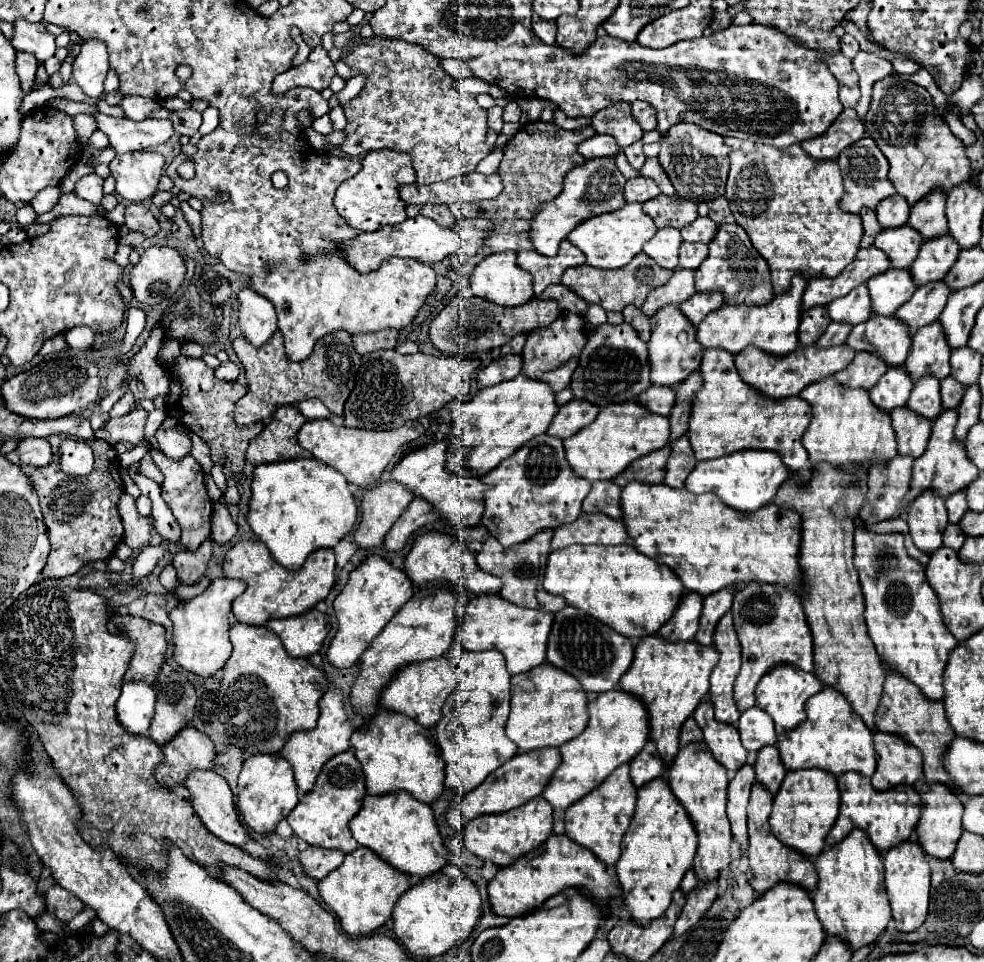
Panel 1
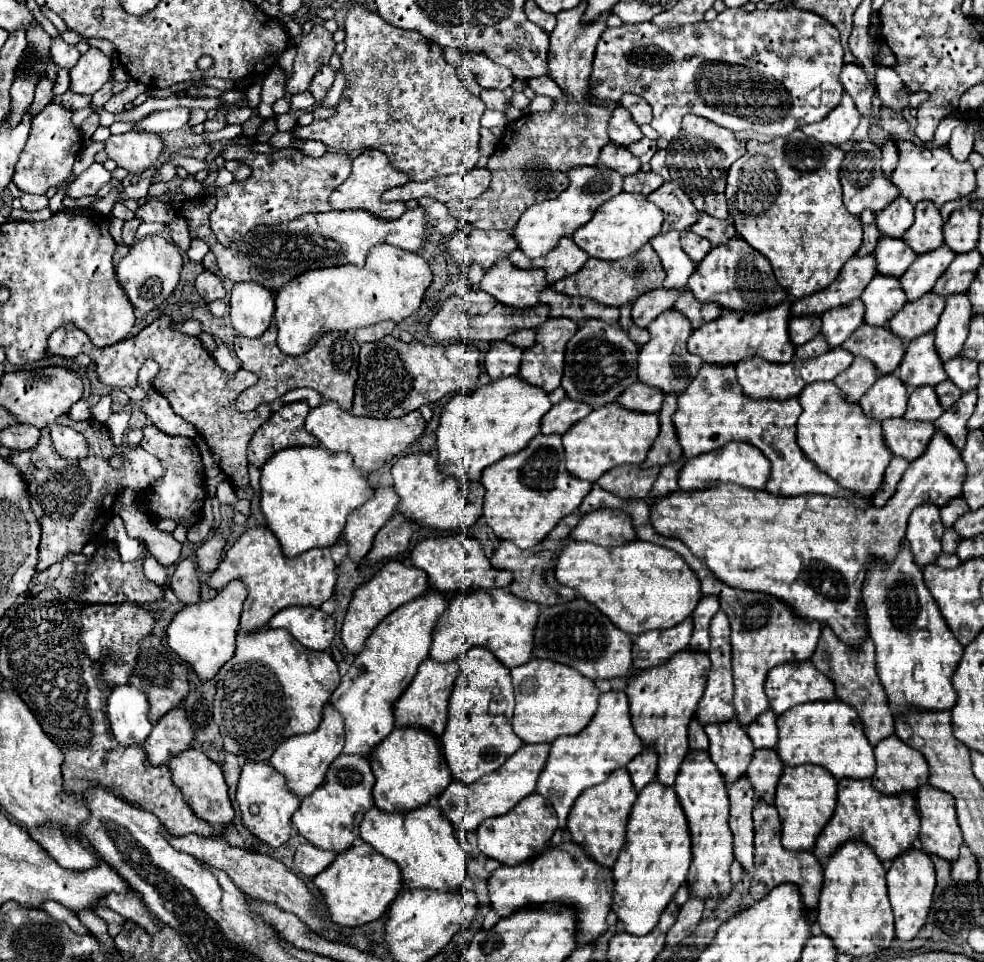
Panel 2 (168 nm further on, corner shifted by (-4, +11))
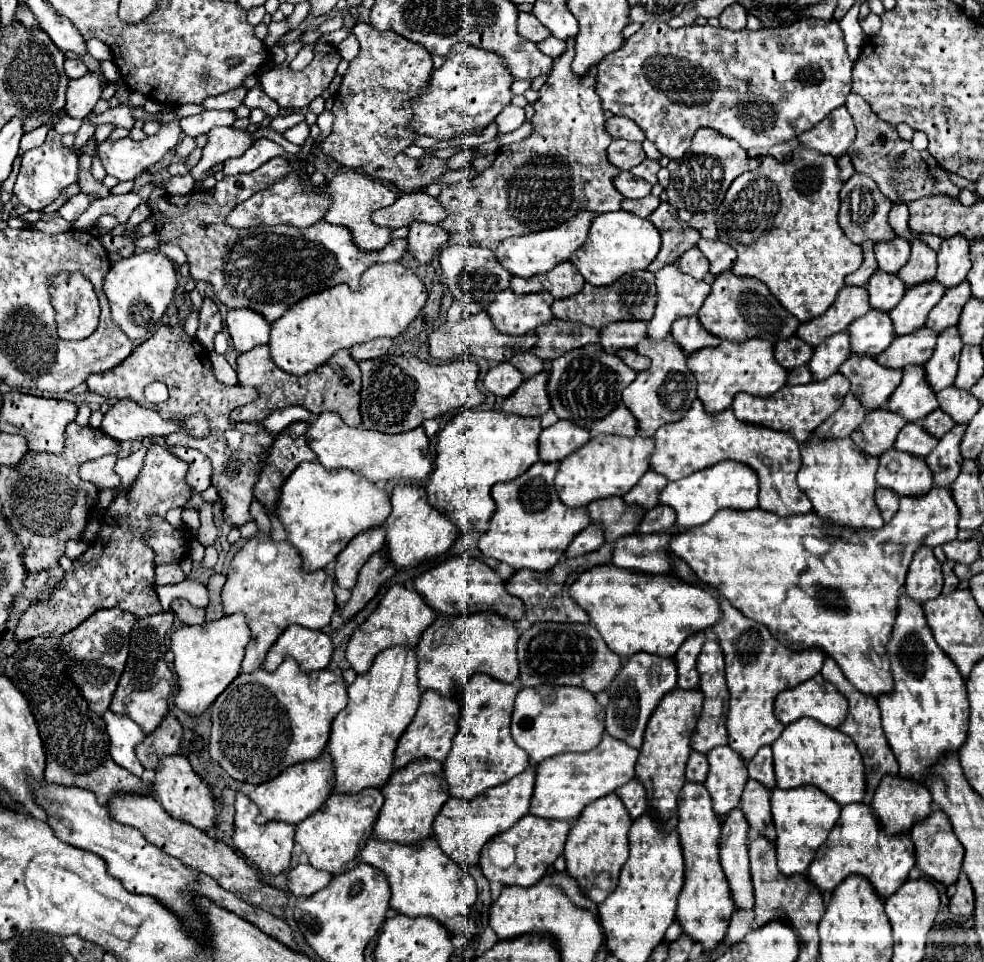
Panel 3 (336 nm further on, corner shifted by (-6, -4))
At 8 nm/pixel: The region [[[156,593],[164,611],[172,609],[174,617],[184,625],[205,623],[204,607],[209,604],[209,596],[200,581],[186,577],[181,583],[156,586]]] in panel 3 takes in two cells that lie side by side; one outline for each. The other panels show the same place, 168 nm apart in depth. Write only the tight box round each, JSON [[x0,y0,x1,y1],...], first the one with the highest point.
[[156,577,209,611],[170,599,205,626]]

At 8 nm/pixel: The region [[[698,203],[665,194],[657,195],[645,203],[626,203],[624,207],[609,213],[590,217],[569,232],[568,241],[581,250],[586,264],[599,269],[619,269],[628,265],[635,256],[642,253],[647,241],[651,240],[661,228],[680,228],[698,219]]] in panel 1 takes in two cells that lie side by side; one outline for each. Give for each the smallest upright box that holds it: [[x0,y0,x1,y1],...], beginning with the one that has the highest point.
[[642,194,698,230],[568,203,657,269]]

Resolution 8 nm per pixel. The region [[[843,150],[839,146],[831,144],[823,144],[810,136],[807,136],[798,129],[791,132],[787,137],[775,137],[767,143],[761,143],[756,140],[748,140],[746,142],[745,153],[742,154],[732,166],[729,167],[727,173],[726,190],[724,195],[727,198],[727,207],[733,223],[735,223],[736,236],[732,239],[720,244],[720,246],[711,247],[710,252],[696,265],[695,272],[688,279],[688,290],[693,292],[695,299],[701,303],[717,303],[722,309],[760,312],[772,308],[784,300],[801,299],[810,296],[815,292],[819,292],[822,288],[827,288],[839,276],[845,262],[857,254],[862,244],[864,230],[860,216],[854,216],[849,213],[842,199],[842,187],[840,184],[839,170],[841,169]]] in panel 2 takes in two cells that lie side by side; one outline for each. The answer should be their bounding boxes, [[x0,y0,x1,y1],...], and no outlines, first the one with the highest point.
[[724,129,864,300],[687,235,789,312]]

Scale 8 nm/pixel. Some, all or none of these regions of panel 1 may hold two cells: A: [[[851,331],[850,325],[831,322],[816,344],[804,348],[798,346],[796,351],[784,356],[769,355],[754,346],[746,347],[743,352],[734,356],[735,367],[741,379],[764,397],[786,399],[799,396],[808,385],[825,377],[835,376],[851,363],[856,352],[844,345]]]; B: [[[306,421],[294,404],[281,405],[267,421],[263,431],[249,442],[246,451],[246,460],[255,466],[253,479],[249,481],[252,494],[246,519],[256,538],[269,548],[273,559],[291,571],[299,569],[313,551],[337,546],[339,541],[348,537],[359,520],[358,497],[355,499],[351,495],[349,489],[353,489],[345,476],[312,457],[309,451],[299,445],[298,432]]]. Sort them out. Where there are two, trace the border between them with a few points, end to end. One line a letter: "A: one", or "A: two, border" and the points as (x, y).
A: two, border (843, 344), (823, 348), (815, 346)
B: two, border (311, 457), (263, 462), (255, 467)

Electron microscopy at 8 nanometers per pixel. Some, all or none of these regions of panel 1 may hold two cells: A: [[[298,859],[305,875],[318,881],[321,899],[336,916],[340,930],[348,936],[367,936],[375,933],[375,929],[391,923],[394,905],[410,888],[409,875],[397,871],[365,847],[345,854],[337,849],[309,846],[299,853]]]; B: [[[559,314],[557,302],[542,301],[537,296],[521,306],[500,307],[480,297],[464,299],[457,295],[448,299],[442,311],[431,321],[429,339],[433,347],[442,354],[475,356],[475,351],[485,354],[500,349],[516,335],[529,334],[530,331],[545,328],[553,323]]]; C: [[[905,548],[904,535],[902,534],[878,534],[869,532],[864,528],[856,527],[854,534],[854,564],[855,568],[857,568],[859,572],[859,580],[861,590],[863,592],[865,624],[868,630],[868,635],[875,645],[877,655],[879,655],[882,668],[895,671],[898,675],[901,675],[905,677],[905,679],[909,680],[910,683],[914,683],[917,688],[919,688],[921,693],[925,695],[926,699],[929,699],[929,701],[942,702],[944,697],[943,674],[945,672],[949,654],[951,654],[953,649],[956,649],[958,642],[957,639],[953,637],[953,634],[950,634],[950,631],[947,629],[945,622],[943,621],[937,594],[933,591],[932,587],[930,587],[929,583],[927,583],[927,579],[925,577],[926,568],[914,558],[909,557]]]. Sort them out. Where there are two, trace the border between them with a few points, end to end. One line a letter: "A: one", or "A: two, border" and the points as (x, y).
A: two, border (345, 854), (342, 862), (318, 881)
B: one
C: one

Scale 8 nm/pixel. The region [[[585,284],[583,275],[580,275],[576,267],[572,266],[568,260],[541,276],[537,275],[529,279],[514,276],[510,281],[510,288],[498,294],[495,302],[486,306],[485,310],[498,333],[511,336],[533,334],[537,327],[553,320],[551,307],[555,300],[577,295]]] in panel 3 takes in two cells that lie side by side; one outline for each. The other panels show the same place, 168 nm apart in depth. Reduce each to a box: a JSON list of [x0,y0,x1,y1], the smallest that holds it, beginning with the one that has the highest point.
[[510,260,586,300],[485,288,555,336]]

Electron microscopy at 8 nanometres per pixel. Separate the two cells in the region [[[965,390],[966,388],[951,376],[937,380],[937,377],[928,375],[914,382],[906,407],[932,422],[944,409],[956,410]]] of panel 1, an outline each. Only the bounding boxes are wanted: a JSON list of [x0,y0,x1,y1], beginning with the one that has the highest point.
[[906,375,944,421],[940,376,966,410]]

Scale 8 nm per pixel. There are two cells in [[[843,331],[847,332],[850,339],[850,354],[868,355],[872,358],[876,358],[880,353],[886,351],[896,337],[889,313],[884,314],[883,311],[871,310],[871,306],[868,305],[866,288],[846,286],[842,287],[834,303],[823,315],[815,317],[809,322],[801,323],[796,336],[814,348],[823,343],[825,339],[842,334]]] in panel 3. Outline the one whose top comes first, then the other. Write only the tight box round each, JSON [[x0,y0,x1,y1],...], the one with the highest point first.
[[796,286,870,347],[846,310,896,358]]

